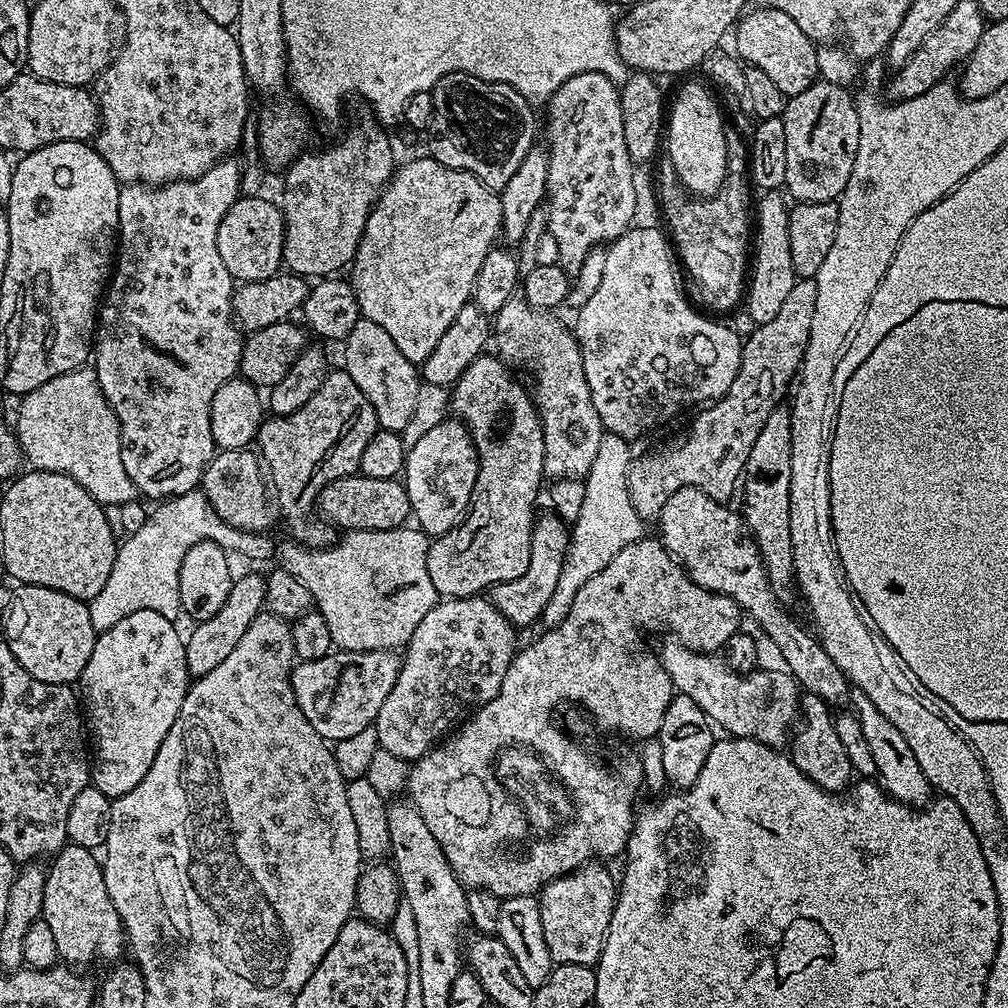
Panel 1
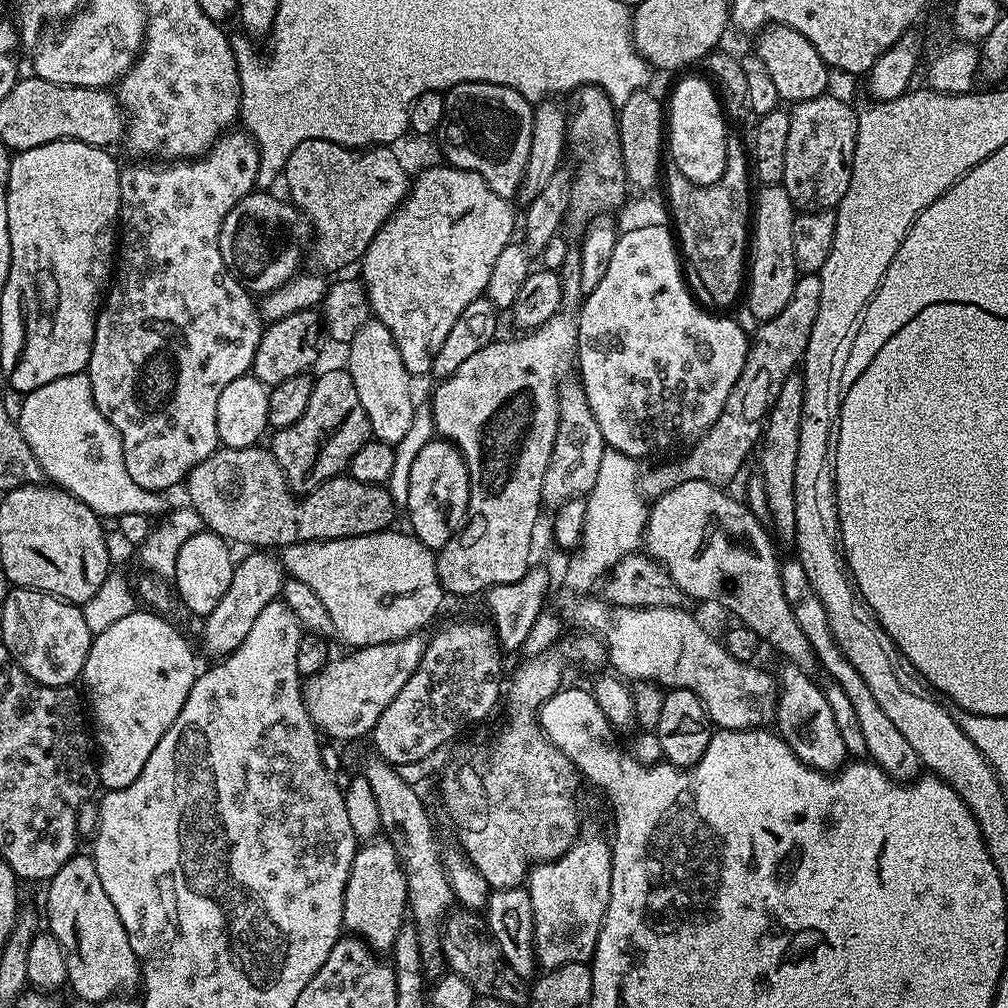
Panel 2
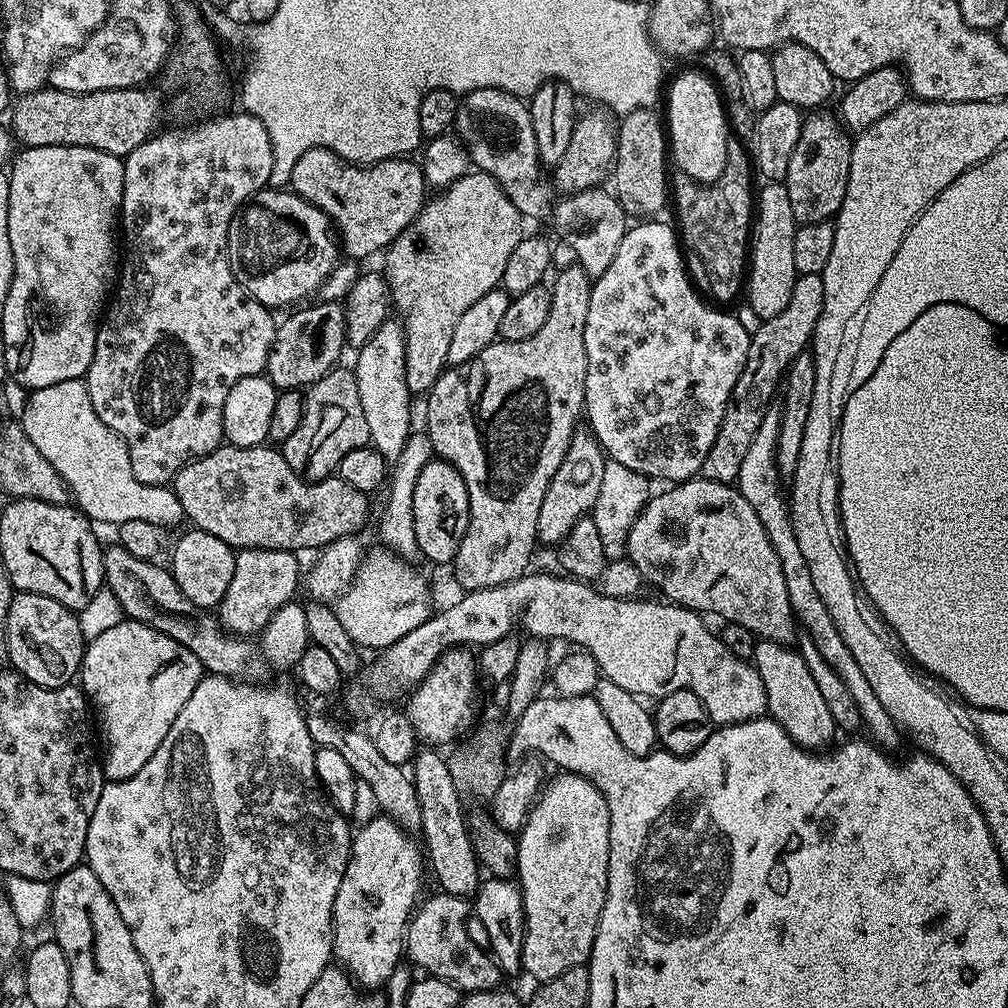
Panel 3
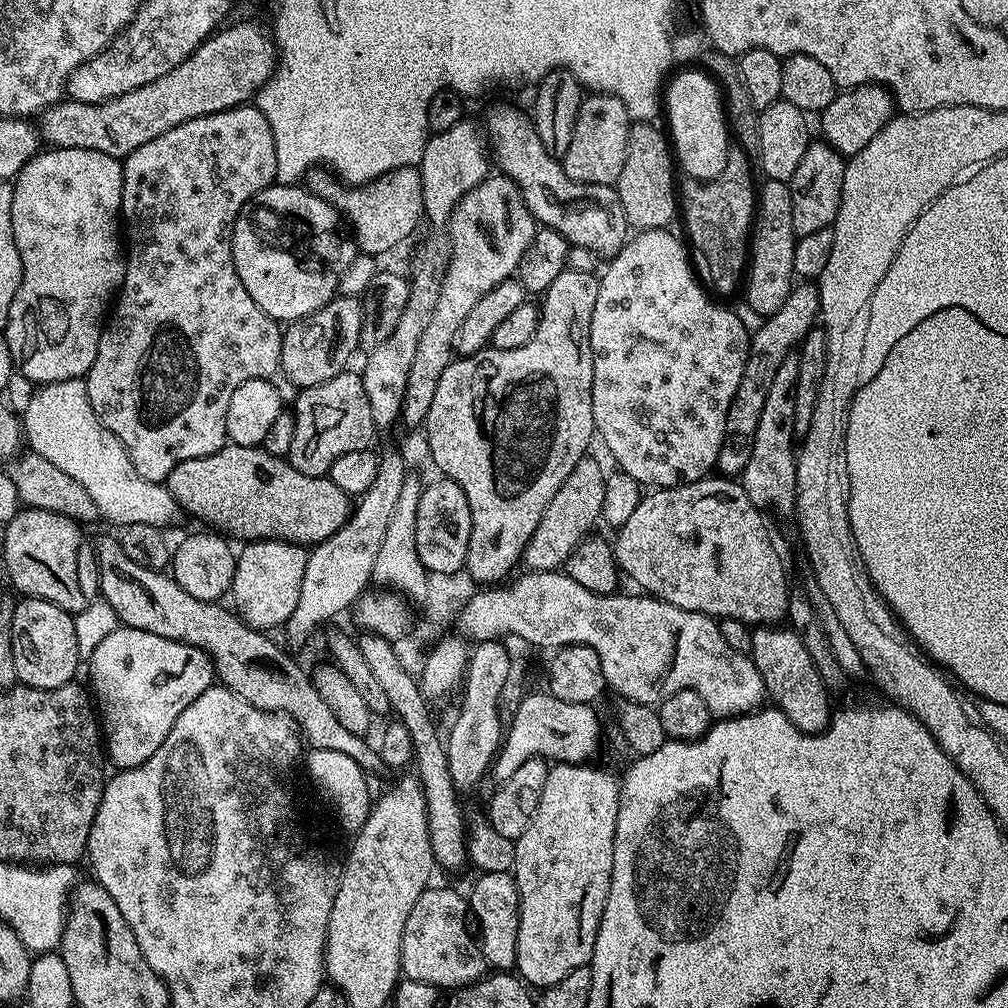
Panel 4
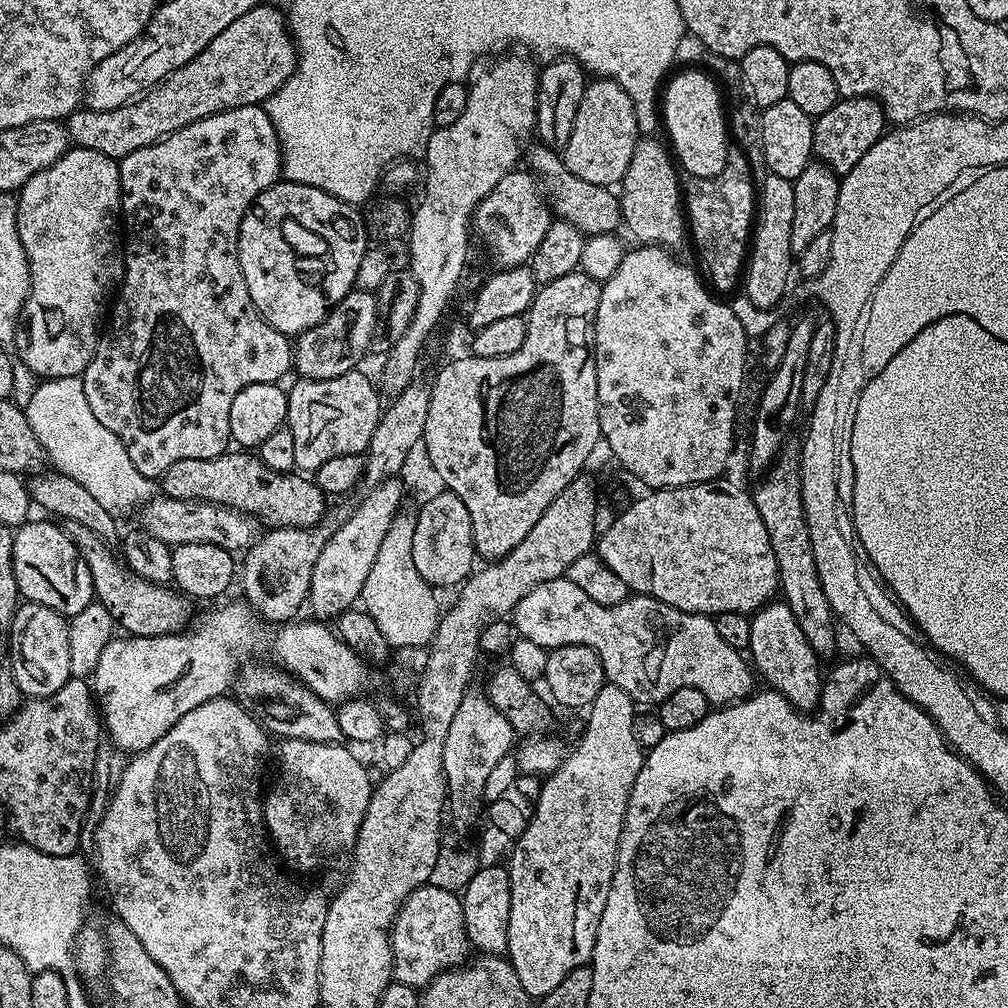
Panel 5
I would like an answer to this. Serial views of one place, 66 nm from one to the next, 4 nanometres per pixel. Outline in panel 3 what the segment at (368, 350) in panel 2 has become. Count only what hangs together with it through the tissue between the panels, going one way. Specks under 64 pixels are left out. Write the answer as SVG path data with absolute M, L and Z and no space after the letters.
M389 318L376 333L355 353L354 371L358 382L358 398L362 402L362 414L366 414L366 430L371 447L382 454L382 458L394 462L402 454L412 428L412 404L406 386L406 346L408 345L404 325L399 319Z

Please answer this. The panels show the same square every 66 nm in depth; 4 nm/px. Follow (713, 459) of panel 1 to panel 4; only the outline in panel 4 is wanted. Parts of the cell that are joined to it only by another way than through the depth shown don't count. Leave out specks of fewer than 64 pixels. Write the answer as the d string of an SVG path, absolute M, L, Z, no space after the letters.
M800 282L793 287L779 310L773 316L767 317L757 332L751 333L746 366L742 370L742 382L738 382L738 390L730 402L724 445L716 459L715 471L721 477L739 477L746 462L750 462L754 430L758 430L758 417L762 415L762 405L766 403L766 390L770 390L770 382L774 382L774 373L778 371L778 366L782 366L782 362L786 362L786 358L799 349L805 334L817 323L819 314L819 287L812 282Z

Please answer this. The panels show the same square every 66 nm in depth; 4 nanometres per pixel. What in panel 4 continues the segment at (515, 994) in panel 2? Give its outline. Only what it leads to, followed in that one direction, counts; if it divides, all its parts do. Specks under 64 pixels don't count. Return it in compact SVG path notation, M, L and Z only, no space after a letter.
M429 886L414 902L414 910L406 918L400 947L400 971L407 979L421 980L441 990L467 988L484 979L489 971L488 963L480 952L479 943L464 929L464 915L470 912L470 904L452 888Z

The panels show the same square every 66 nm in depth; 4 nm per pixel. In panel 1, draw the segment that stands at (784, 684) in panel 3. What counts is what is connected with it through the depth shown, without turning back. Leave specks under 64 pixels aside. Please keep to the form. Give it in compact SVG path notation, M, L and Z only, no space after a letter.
M801 695L798 731L791 737L790 755L794 766L798 766L798 770L802 770L806 778L810 778L810 782L814 782L822 790L840 794L853 783L854 773L850 754L846 754L842 741L838 739L833 713L828 712L831 712L829 705L824 703L821 696Z

